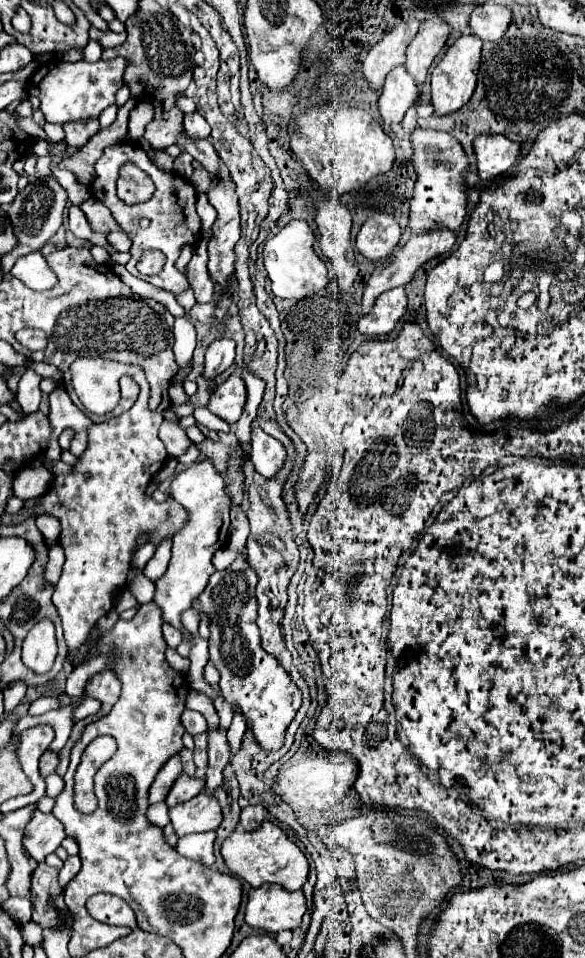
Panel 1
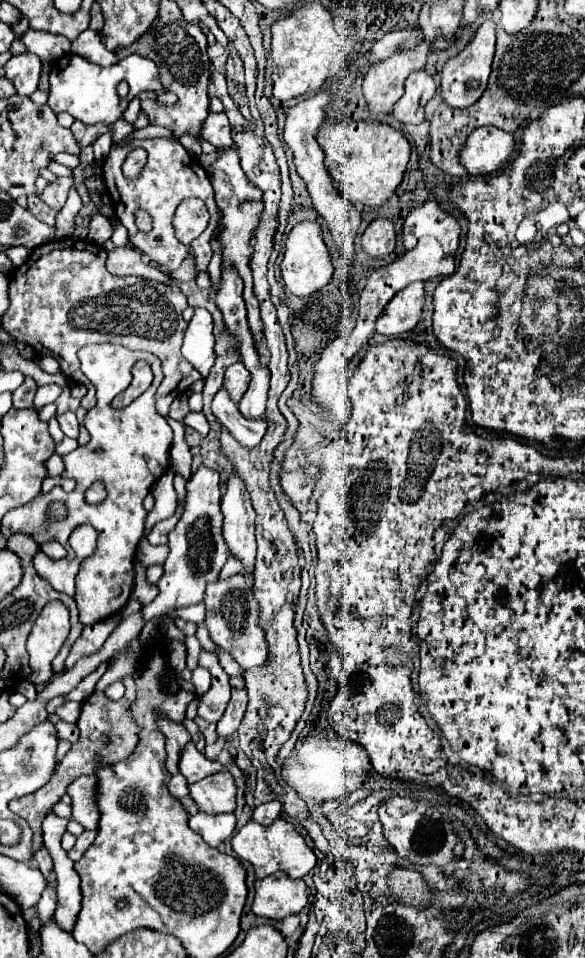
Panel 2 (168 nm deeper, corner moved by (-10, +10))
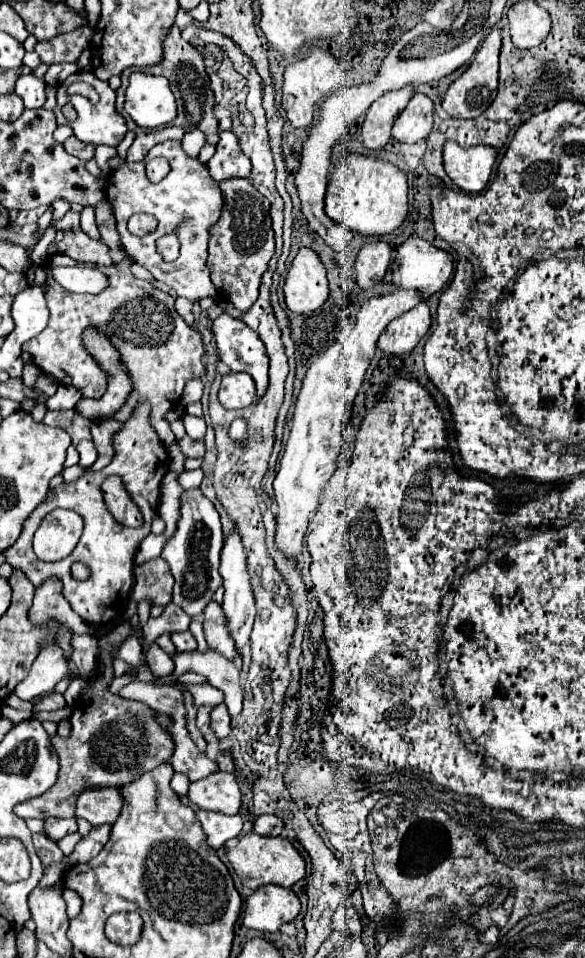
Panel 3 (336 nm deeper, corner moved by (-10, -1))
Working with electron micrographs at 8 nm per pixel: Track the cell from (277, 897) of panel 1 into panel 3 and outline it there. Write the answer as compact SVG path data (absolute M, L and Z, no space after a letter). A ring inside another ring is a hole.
M266 884L246 898L242 924L260 932L278 932L278 928L284 922L292 922L298 912L300 900L290 888Z

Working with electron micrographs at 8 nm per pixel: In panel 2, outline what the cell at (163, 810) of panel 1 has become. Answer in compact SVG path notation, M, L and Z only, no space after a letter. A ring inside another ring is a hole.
M180 773L172 775L170 781L168 781L168 791L170 791L170 795L174 795L174 799L184 799L188 795L186 779Z

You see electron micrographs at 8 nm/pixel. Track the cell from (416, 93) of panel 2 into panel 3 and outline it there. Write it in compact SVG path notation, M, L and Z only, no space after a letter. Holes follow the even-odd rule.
M414 94L406 110L398 116L392 128L392 136L398 142L416 144L430 136L432 132L432 110L434 102L424 94Z

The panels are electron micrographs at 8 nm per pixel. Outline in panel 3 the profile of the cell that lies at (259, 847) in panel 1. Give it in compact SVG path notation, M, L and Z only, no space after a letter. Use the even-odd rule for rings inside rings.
M248 832L240 838L240 842L234 848L226 850L226 858L230 860L234 872L240 876L242 886L256 890L264 884L278 884L282 888L292 888L298 880L306 874L306 862L300 856L300 852L282 836L276 838L264 838L256 832Z

